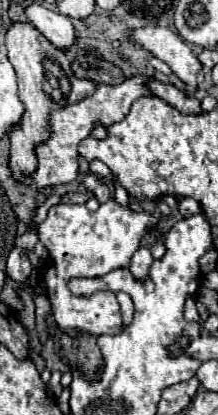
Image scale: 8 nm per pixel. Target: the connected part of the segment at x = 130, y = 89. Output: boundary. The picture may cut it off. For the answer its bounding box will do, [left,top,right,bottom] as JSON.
[30,74,152,190]

